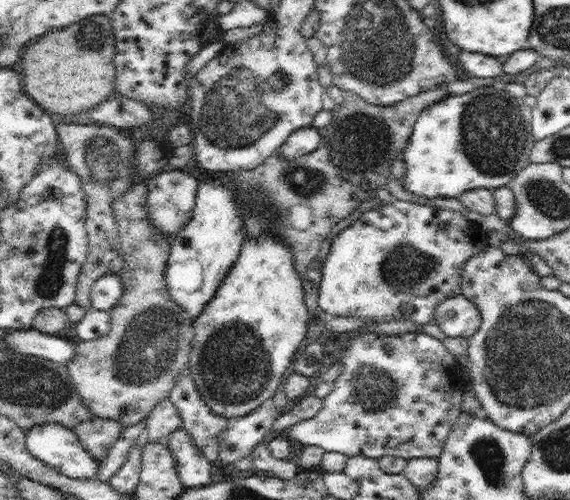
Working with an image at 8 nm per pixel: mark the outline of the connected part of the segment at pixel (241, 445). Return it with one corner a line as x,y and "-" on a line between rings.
266,402
244,417
233,420
220,440
219,459
233,464
251,455
256,444
267,440
268,430
283,412
278,406

